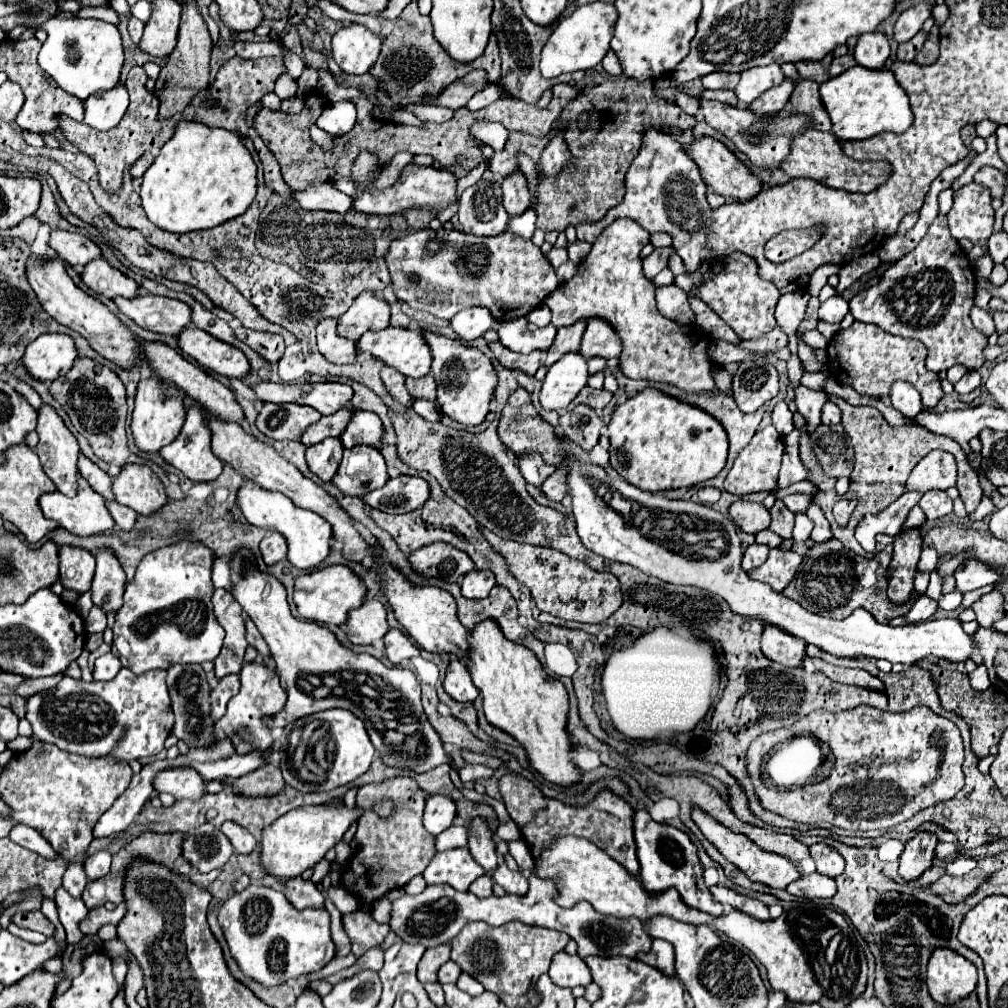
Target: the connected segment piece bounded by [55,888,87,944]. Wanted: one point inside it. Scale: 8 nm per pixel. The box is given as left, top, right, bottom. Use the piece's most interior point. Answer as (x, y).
(71, 910)

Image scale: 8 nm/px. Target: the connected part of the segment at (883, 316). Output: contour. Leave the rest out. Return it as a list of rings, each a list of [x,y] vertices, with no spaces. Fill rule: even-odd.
[[[939,214],[913,252],[893,262],[879,284],[853,296],[849,312],[855,320],[877,324],[889,334],[921,340],[928,351],[928,370],[941,372],[955,364],[979,370],[985,364],[983,350],[987,346],[987,338],[975,332],[969,320],[973,296],[975,272],[971,262],[957,240],[951,238],[947,230],[947,216]]]

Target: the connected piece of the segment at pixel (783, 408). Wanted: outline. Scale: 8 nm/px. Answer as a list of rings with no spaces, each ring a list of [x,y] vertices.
[[[779,402],[773,410],[773,426],[783,434],[787,436],[791,430],[793,430],[793,414],[791,410],[787,408],[787,402]]]

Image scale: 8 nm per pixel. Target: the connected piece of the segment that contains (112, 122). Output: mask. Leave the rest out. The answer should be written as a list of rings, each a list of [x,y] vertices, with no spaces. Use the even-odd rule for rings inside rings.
[[[117,84],[109,92],[93,94],[85,100],[83,122],[95,130],[111,130],[119,124],[129,106],[129,94],[123,84]]]

